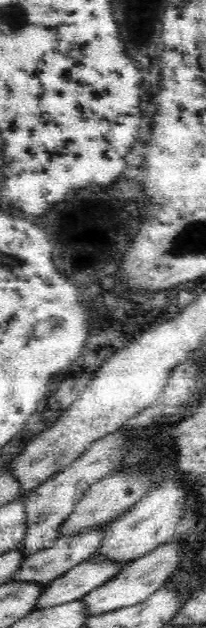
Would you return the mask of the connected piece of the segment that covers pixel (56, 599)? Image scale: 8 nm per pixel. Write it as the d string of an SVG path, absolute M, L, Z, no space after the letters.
M89 558L53 580L42 590L34 609L43 609L78 600L112 580L125 566L122 561Z

